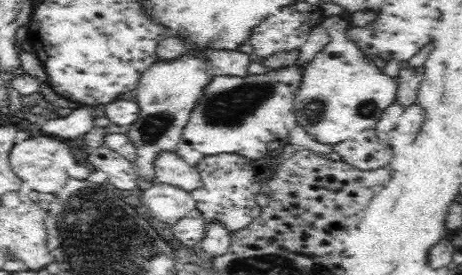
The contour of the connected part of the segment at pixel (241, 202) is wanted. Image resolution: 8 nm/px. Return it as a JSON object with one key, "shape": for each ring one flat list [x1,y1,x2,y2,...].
{"shape":[[218,153,205,156,197,165,196,170,200,175,202,186,195,191,188,192,194,200,194,212,200,215,205,224,214,223,220,225,230,234,241,231,247,227,258,215,261,215,262,207,257,204,257,195,261,193,261,174,251,164,249,159,243,159,237,154]]}

